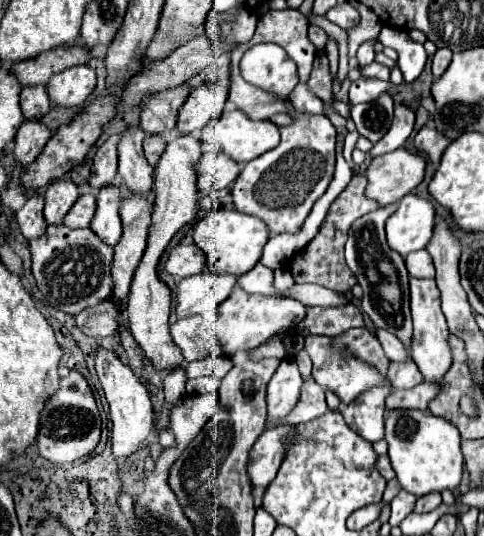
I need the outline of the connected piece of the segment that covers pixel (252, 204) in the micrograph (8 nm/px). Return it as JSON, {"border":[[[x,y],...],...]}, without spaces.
{"border":[[[289,108],[289,114],[293,116],[291,126],[281,126],[281,144],[273,148],[271,152],[265,152],[259,156],[259,160],[251,160],[245,164],[237,180],[233,182],[231,194],[235,202],[235,210],[243,214],[251,214],[267,222],[271,236],[283,234],[283,232],[299,232],[303,220],[309,216],[313,204],[317,198],[321,198],[333,178],[335,172],[335,126],[329,122],[327,116],[303,116],[297,114],[293,108]]]}

